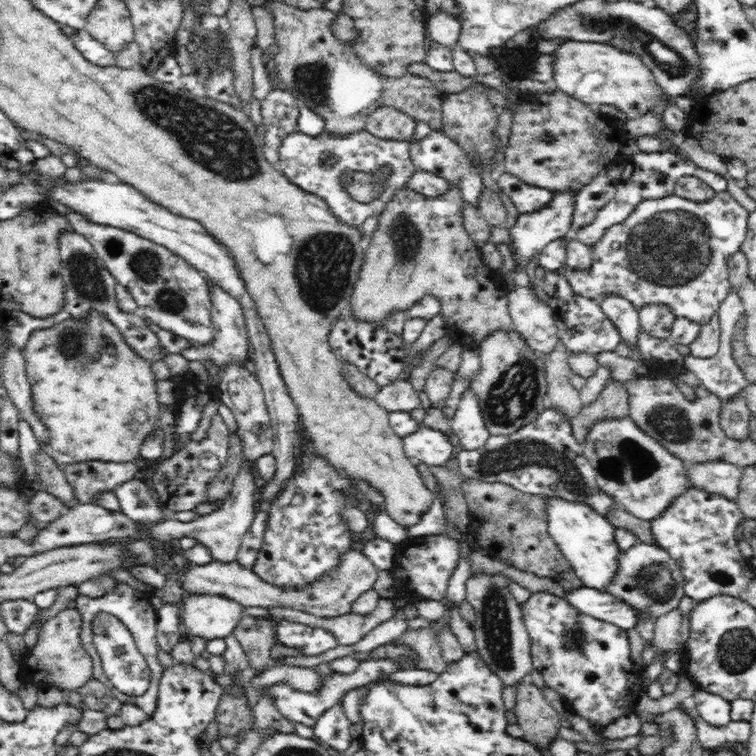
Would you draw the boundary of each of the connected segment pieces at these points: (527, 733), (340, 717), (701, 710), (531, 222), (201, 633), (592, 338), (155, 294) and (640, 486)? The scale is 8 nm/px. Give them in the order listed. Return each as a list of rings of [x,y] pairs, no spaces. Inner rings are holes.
[[[529,680],[515,685],[517,724],[524,731],[523,738],[536,747],[547,748],[554,738],[558,738],[558,730],[565,725],[559,714],[544,699],[543,690],[538,689]]]
[[[337,703],[325,711],[323,716],[318,717],[313,726],[314,738],[319,742],[328,744],[334,750],[344,752],[353,741],[350,726],[352,723],[345,716],[343,706]]]
[[[696,690],[690,702],[697,710],[697,714],[709,725],[719,727],[731,721],[732,705],[718,694]]]
[[[569,192],[554,193],[552,202],[548,203],[544,210],[530,214],[519,214],[516,224],[508,231],[511,236],[508,244],[516,264],[516,274],[525,271],[530,260],[534,260],[549,242],[569,237],[575,210],[575,194]]]
[[[192,594],[180,603],[182,606],[182,629],[187,636],[193,635],[204,639],[207,644],[214,644],[220,638],[232,635],[239,620],[242,618],[244,606],[238,601],[226,598],[223,595]]]
[[[546,271],[541,282],[546,295],[548,295],[549,306],[554,313],[553,317],[556,319],[558,336],[568,351],[595,355],[599,352],[615,350],[621,342],[618,329],[606,316],[598,300],[576,296],[562,271]]]
[[[70,209],[66,220],[71,225],[72,232],[85,236],[90,241],[97,256],[117,280],[117,285],[124,286],[134,298],[142,316],[194,344],[206,345],[214,340],[214,330],[210,324],[211,284],[203,272],[196,270],[191,263],[167,247],[131,231],[93,225]]]
[[[630,417],[595,422],[582,444],[585,457],[595,468],[598,486],[632,516],[651,521],[692,487],[688,464],[654,441]]]

